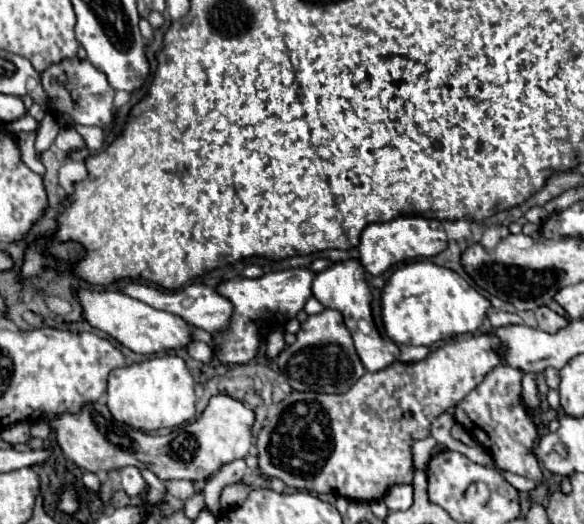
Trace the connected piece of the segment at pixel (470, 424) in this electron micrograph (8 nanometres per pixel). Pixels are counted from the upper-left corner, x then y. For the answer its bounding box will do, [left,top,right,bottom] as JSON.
[454,363,542,479]

